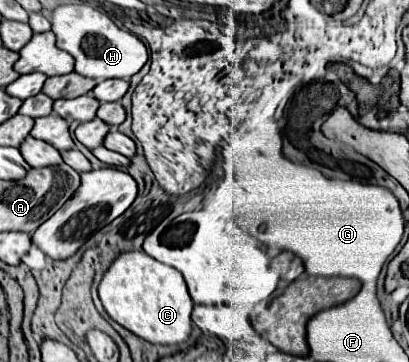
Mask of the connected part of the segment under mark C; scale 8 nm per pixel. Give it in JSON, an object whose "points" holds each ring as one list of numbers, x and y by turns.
{"points":[[126,251,118,255,104,273,98,295,106,313,136,337,158,345,176,345,190,337,190,313,194,303,188,295,182,273,148,257,144,251]]}

